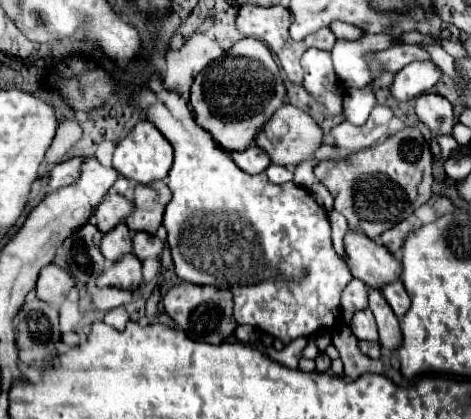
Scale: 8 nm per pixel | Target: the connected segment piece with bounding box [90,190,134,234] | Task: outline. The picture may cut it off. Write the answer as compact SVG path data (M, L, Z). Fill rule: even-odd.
M110 190L110 192L102 198L102 202L98 204L98 208L94 210L90 222L96 224L96 226L106 234L108 230L112 230L112 226L124 222L124 218L126 218L128 214L132 214L132 210L134 210L134 206L132 206L130 200L126 200L126 198L120 196L118 192Z

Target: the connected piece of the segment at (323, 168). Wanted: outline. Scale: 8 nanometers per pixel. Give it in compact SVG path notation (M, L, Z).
M404 128L392 136L386 136L376 146L352 154L346 160L320 162L314 168L314 174L332 194L332 208L348 220L350 230L362 230L374 240L384 230L390 230L414 212L416 188L422 180L426 164L430 164L432 158L434 154L430 154L420 130Z

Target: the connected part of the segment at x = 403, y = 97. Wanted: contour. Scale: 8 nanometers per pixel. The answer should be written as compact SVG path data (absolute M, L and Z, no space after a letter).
M412 62L396 74L390 90L398 102L406 102L428 92L440 78L442 70L434 62Z

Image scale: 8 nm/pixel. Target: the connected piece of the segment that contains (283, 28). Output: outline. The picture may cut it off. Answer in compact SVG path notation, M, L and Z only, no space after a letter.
M246 4L240 8L240 14L238 14L238 20L236 20L238 28L244 32L244 36L252 36L252 38L258 38L262 40L270 50L274 50L276 58L280 60L280 66L286 74L286 80L288 82L294 82L294 84L300 84L302 82L302 66L300 66L300 58L302 54L312 46L312 44L306 44L306 42L294 42L288 34L288 28L290 28L290 12L286 6L254 6L254 4Z

